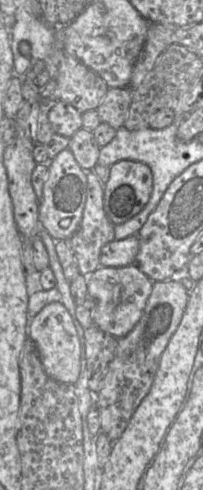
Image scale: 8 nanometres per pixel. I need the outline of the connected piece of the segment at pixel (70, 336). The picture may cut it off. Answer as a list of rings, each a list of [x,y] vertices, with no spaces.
[[[61,302],[46,305],[29,323],[27,338],[36,348],[44,371],[53,380],[75,384],[80,373],[80,343],[71,315]]]

